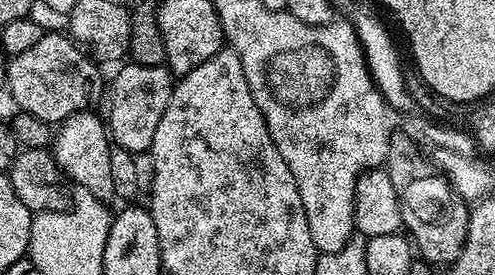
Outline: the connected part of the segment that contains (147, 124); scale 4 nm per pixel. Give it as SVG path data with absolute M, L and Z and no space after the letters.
M126 62L114 76L114 81L108 84L108 100L110 96L110 120L108 116L108 131L111 141L117 147L135 154L149 152L152 142L156 138L156 126L160 126L160 118L164 118L164 110L168 110L168 102L174 93L175 81L166 66L140 66L133 62Z

